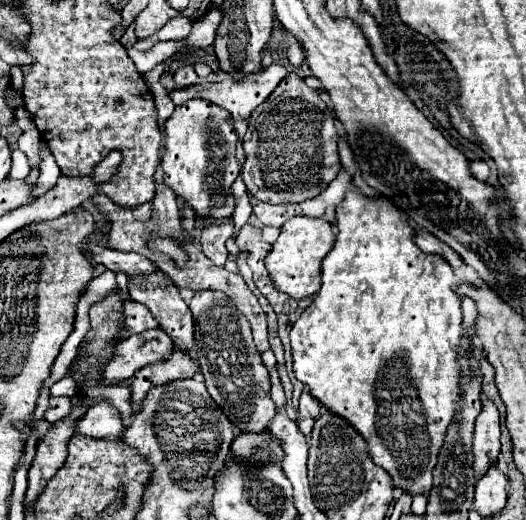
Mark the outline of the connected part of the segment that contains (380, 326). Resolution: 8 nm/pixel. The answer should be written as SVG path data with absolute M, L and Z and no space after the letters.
M359 189L347 191L345 201L337 207L337 229L339 229L339 235L337 235L335 247L329 251L329 255L323 261L323 273L321 273L323 285L321 285L317 297L313 299L313 303L303 311L303 315L295 321L295 325L291 329L293 373L327 411L343 417L349 425L353 425L359 431L359 435L367 441L369 457L373 459L375 465L383 467L391 475L393 487L407 491L411 497L415 497L415 495L429 497L431 481L433 481L431 471L437 463L439 449L443 447L447 427L455 419L457 399L461 397L461 385L459 385L461 367L457 363L457 351L459 351L461 335L463 335L463 327L461 327L463 317L461 317L461 299L455 293L459 279L453 275L453 269L451 269L451 265L447 265L447 261L443 261L441 257L435 257L435 255L427 255L415 245L415 229L409 225L407 215L401 213L389 199L383 199L383 197L369 199L369 197L361 195Z

